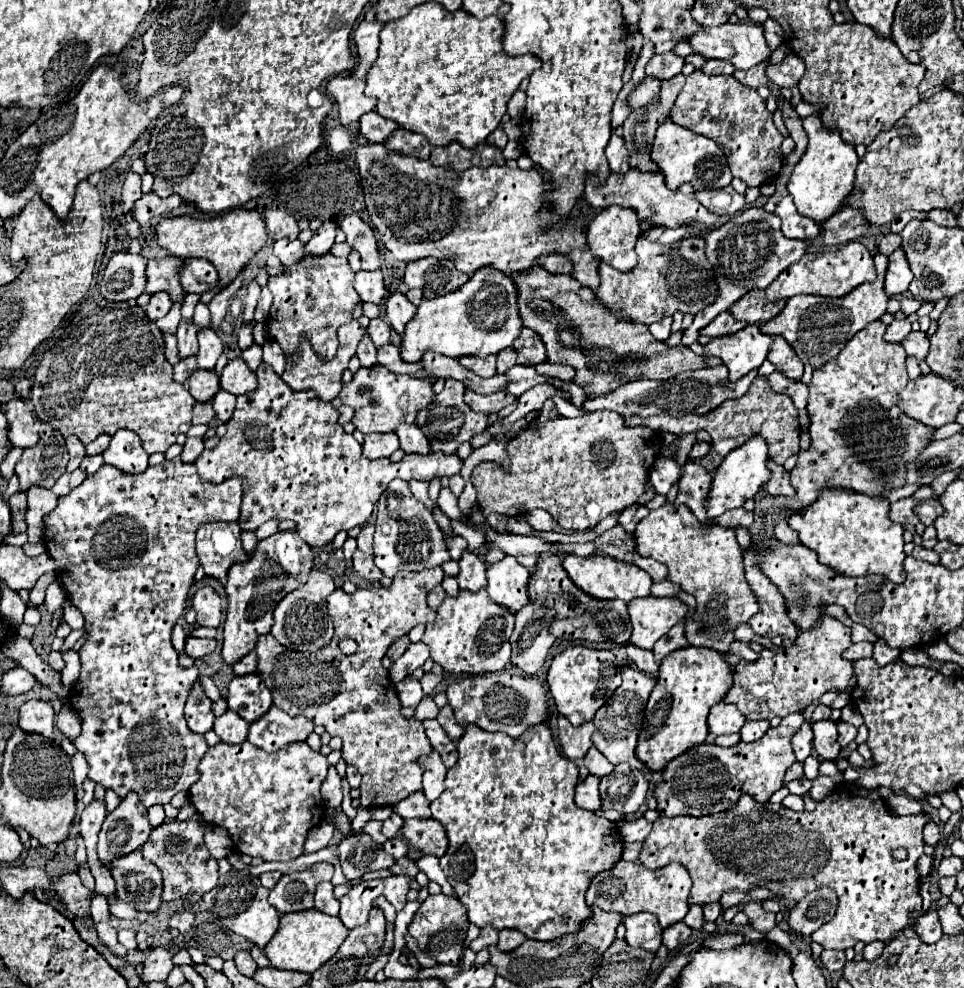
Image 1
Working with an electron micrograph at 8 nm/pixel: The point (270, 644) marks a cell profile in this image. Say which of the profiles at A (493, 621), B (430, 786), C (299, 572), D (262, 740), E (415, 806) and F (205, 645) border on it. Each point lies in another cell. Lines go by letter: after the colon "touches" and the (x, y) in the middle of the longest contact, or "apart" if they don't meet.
A: touches (433, 619)
B: touches (422, 767)
C: touches (258, 639)
D: touches (293, 715)
E: touches (407, 797)
F: apart

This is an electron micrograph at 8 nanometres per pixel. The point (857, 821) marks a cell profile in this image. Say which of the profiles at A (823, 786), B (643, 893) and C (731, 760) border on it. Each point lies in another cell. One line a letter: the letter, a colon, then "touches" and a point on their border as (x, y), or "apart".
A: touches (829, 795)
B: touches (667, 865)
C: touches (714, 813)

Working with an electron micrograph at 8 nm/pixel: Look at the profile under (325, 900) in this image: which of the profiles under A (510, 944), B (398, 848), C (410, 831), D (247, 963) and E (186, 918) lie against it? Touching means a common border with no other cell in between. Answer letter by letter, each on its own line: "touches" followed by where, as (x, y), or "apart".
A: apart
B: apart
C: apart
D: apart
E: apart

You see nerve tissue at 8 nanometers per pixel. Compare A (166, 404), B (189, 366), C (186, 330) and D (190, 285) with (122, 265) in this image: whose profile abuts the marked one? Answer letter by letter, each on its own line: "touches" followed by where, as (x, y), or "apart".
A: touches (115, 301)
B: apart
C: apart
D: apart

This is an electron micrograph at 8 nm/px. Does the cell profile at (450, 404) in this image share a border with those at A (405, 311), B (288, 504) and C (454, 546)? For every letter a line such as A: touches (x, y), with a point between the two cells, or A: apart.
A: apart
B: touches (442, 453)
C: apart

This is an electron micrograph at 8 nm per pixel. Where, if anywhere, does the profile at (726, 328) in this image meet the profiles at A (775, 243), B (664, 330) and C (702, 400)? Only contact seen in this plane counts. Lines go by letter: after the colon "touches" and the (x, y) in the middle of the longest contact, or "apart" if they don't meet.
A: touches (714, 318)
B: apart
C: apart

